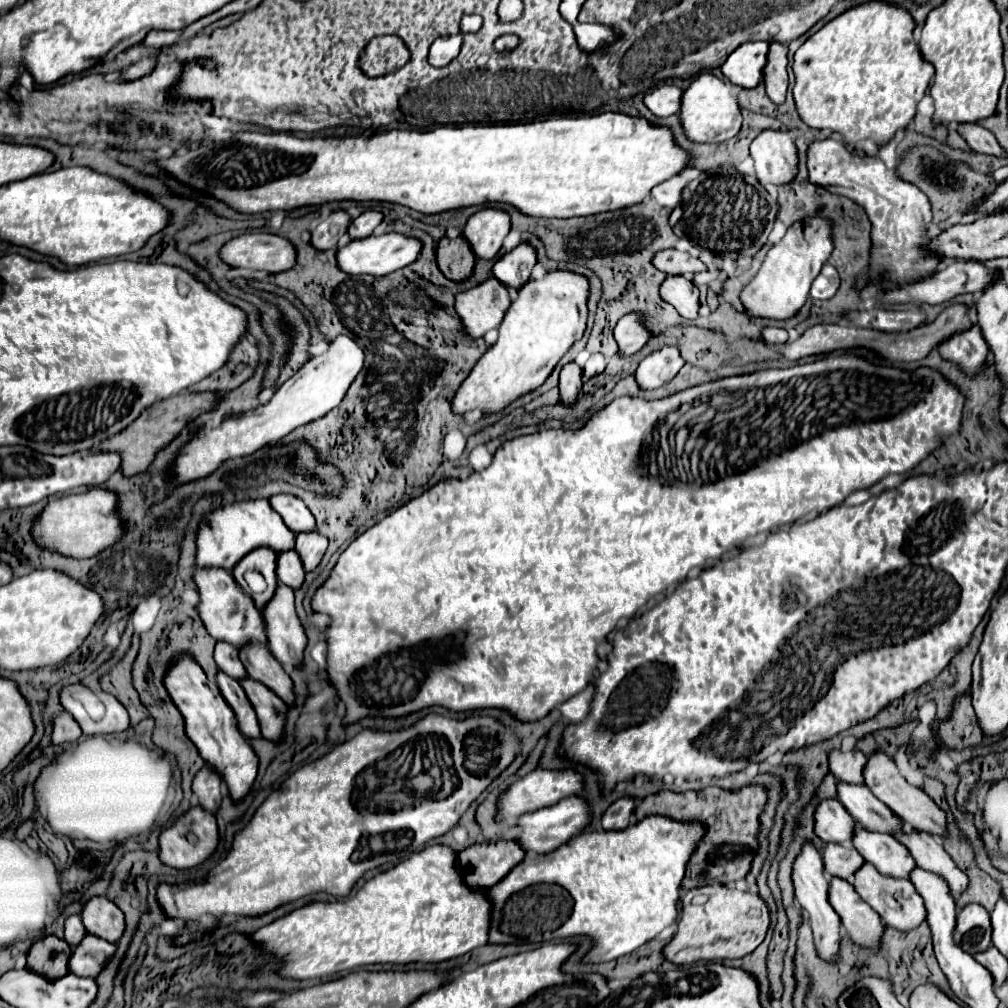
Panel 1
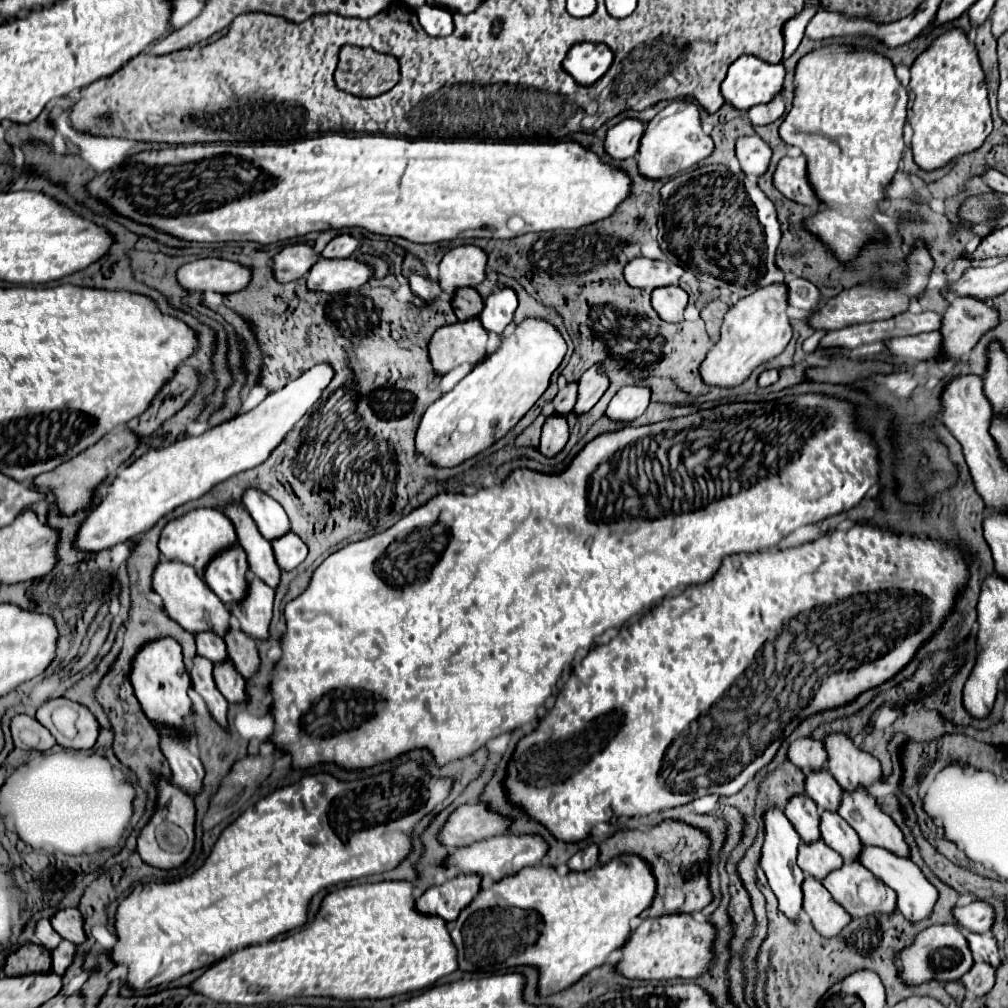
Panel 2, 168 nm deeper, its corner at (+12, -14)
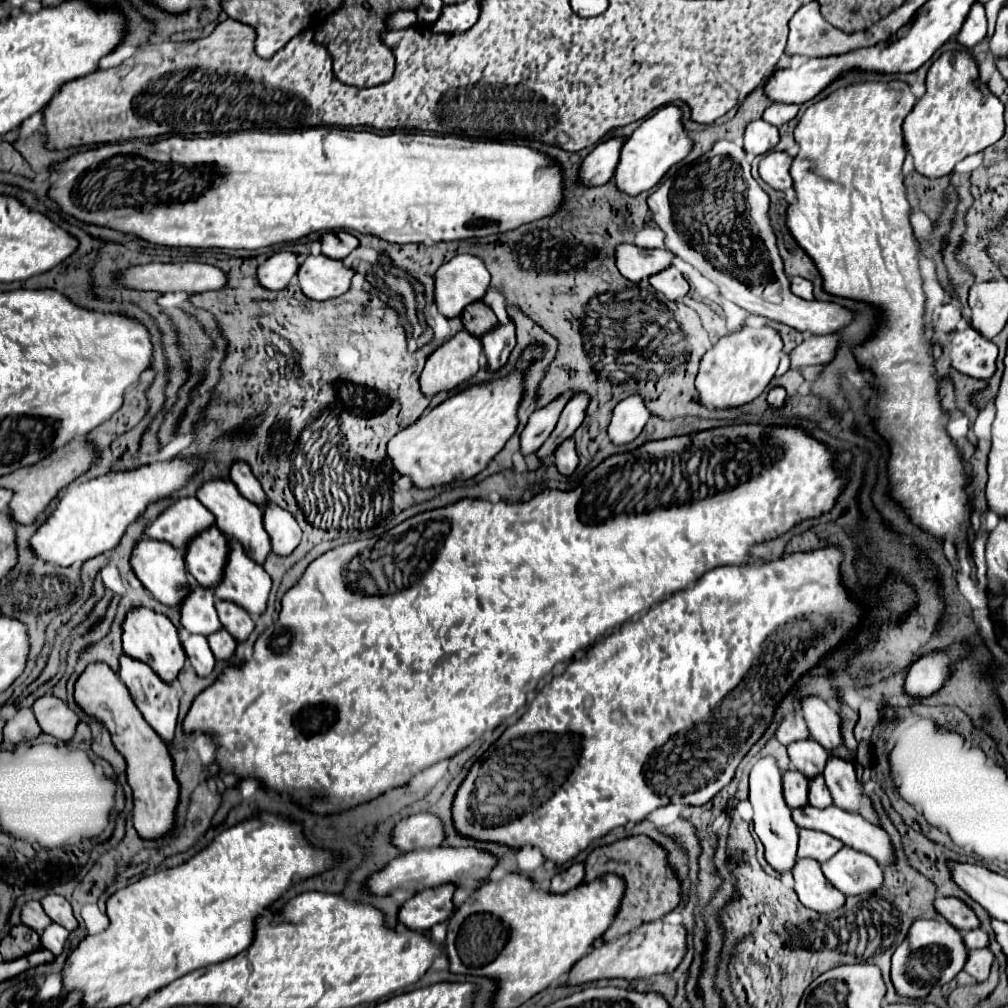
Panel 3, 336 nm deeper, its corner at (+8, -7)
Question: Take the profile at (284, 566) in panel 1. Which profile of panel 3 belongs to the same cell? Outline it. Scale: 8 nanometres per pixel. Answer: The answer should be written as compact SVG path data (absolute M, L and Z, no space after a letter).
M217 479L217 481L207 481L199 491L197 491L197 499L217 517L217 525L221 531L225 531L229 537L237 539L243 549L247 551L247 555L251 559L255 559L259 565L265 563L265 559L271 553L271 539L263 527L263 511L251 503L249 499L245 499L239 489L235 487L235 483L231 483L229 479Z

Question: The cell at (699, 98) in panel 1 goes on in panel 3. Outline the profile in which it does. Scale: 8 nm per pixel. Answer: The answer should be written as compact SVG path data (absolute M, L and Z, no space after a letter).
M665 105L657 109L651 117L647 117L635 131L633 135L625 141L623 145L623 155L615 173L615 185L629 193L629 195L639 195L641 191L649 191L655 187L663 175L683 161L693 147L693 139L689 137L689 131L683 125L683 111L677 105Z

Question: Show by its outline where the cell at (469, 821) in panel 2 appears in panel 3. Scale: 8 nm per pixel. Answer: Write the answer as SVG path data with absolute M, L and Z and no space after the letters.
M417 813L409 819L403 819L393 829L393 843L403 851L431 849L439 847L445 841L443 821L431 813Z

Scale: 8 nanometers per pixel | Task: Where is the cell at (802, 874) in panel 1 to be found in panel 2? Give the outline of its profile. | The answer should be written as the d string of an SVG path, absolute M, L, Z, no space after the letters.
M769 806L763 812L763 848L761 848L761 868L769 880L771 890L775 890L775 896L779 900L779 908L785 916L789 918L797 918L799 910L803 906L803 894L801 894L801 884L805 880L801 868L797 866L797 846L801 842L799 834L795 832L795 828L791 826L791 822L787 820L787 816L783 814L783 810L779 806Z

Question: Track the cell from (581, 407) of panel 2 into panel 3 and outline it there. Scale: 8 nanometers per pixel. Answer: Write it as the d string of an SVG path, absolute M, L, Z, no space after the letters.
M589 393L573 395L573 397L569 399L569 403L565 405L565 409L563 409L563 413L561 413L561 417L559 417L559 423L557 423L555 431L553 431L551 437L543 443L543 447L537 451L537 455L539 455L541 459L543 459L545 455L551 455L551 453L555 451L555 447L557 447L563 439L567 439L567 437L571 437L571 435L575 433L575 429L577 429L577 427L583 423L583 419L585 419L585 409L587 409L589 401L591 401L591 395L589 395Z

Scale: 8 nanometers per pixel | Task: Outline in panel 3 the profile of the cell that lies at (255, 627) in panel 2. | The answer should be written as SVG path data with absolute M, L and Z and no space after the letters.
M231 539L231 559L227 561L227 575L223 575L223 583L215 589L219 599L229 599L243 607L249 615L263 615L267 609L269 591L273 581L269 573L255 563L241 547Z

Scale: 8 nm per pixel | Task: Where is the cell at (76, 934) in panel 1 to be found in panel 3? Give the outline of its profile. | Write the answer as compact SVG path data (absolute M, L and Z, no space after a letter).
M29 901L29 903L23 907L23 911L21 911L21 919L23 919L23 923L25 923L27 927L31 927L31 929L35 929L35 931L39 931L39 933L43 933L45 927L49 927L49 925L53 923L51 917L45 913L45 909L41 907L39 901Z

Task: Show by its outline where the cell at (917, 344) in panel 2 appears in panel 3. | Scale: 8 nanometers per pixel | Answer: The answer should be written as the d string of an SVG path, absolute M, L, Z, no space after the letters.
M961 327L949 333L949 363L957 371L977 377L989 379L995 373L997 347L989 339L983 339L975 329Z

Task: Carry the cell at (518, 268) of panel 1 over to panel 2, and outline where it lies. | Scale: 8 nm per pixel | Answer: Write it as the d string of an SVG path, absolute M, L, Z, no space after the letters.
M499 288L493 296L485 300L485 310L481 312L481 322L487 332L495 332L497 336L511 324L513 312L517 308L517 296L511 288Z

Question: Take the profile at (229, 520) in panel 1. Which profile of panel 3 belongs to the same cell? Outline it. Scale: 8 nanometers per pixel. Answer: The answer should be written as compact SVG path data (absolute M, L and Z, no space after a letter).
M185 497L175 501L167 511L163 511L149 527L147 537L165 541L175 549L187 551L191 539L215 525L215 515L203 507L197 497Z

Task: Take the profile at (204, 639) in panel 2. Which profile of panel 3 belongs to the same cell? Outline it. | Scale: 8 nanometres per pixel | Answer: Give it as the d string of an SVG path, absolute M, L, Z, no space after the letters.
M197 585L195 591L191 591L191 597L181 603L181 623L189 633L197 635L213 635L223 629L213 607L213 593L209 589Z

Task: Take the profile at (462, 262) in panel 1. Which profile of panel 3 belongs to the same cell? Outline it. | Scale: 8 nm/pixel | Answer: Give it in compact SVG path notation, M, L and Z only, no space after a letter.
M473 301L461 313L461 321L463 321L465 329L471 331L471 335L481 337L483 331L489 331L491 327L495 327L497 317L495 317L495 313L493 313L493 309L489 305L485 305L483 301Z

